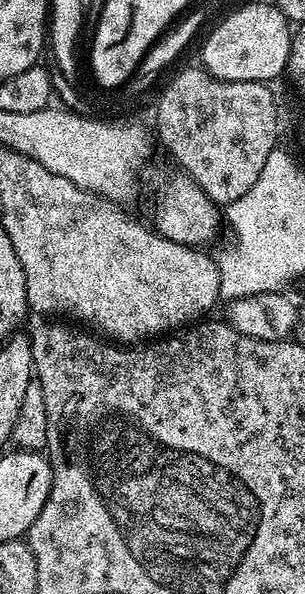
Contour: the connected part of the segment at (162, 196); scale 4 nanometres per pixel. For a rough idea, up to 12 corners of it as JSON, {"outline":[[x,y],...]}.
{"outline":[[149,166],[155,230],[183,247],[222,231],[221,208],[188,175]]}

